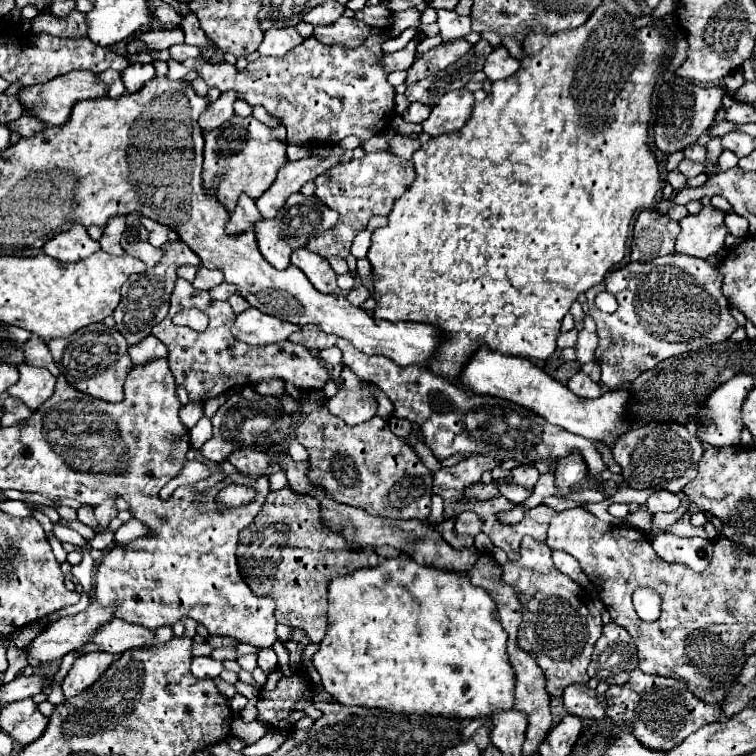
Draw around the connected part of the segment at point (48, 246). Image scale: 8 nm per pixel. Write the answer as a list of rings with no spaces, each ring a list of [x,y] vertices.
[[[73,225],[67,233],[61,233],[43,245],[43,253],[63,263],[81,261],[99,251],[99,243],[87,235],[87,229]]]

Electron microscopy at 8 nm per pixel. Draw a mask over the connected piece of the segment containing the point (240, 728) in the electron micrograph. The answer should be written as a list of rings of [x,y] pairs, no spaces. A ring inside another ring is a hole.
[[[235,717],[235,721],[231,723],[231,733],[235,737],[239,737],[243,743],[247,745],[253,745],[255,741],[259,741],[269,729],[259,723],[259,721],[251,721],[251,723],[245,723],[241,717]]]

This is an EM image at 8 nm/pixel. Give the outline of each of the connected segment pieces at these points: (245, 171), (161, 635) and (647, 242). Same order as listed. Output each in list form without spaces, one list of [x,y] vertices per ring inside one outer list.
[[[233,115],[229,123],[223,123],[221,127],[205,135],[205,163],[203,163],[205,187],[213,191],[213,177],[223,173],[223,179],[215,189],[215,193],[217,199],[229,211],[233,211],[237,197],[241,193],[247,193],[249,197],[257,197],[263,195],[273,185],[279,167],[287,161],[285,153],[287,153],[287,141],[285,141],[283,125],[267,127],[265,123],[253,119],[253,115],[249,117]]]
[[[113,619],[99,627],[89,643],[99,645],[107,653],[123,653],[135,647],[153,647],[169,641],[173,637],[171,627],[159,627],[157,631],[147,631],[145,627]]]
[[[653,209],[641,211],[633,227],[631,261],[651,261],[675,251],[679,223]]]

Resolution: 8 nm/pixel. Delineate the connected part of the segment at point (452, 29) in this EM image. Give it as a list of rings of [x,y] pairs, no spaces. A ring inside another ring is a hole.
[[[435,9],[437,11],[437,25],[441,29],[441,37],[443,43],[449,43],[453,39],[465,37],[467,33],[471,33],[471,19],[467,15],[457,15],[455,11],[447,11],[447,9]]]

